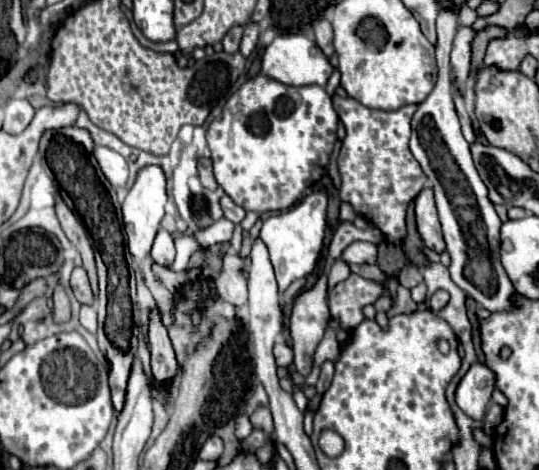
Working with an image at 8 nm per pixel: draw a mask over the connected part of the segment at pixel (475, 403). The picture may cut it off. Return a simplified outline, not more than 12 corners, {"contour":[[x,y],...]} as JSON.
{"contour":[[471,364],[455,388],[457,406],[483,420],[493,372]]}

